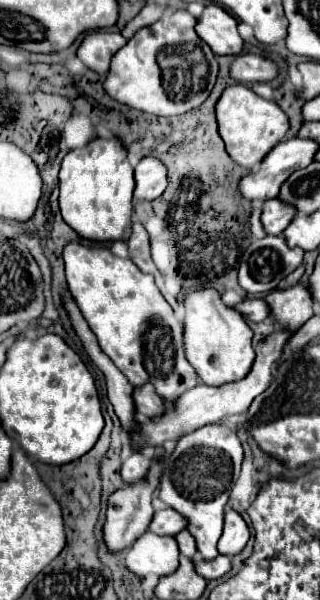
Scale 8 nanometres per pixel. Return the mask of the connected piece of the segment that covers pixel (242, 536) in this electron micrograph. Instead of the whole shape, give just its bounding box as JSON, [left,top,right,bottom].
[218,510,250,556]

